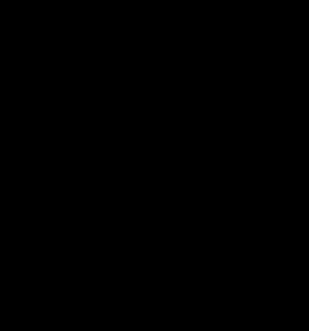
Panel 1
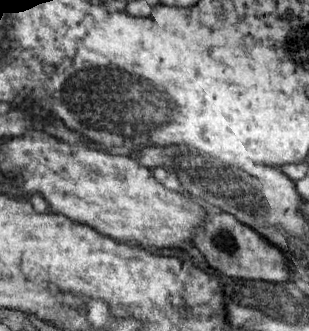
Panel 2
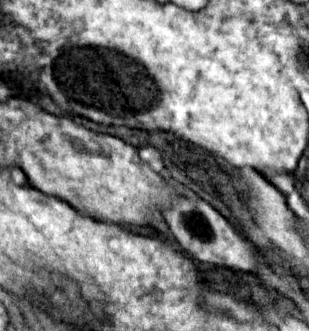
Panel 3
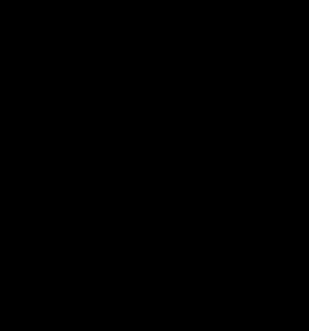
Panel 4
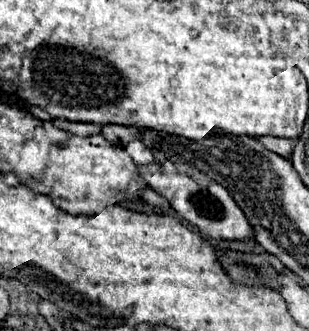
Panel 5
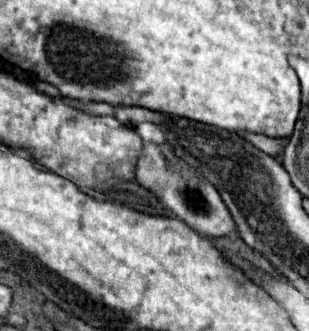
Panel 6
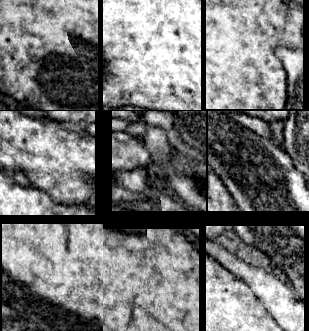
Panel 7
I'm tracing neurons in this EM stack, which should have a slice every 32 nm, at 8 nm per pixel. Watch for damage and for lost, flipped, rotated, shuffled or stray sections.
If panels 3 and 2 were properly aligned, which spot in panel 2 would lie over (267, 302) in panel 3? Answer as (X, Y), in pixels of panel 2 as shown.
(296, 312)

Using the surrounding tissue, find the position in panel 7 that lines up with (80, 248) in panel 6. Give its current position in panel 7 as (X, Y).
(70, 272)

